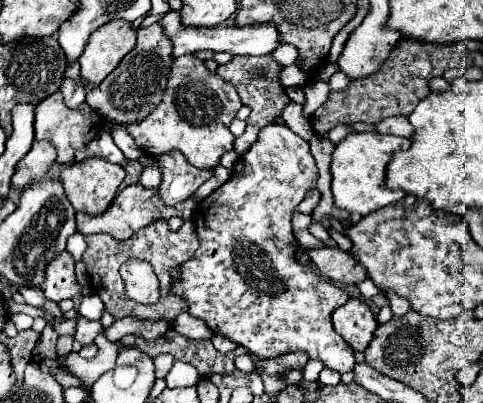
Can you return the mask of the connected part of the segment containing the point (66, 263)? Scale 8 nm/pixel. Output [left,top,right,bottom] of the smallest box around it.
[43,251,83,303]

